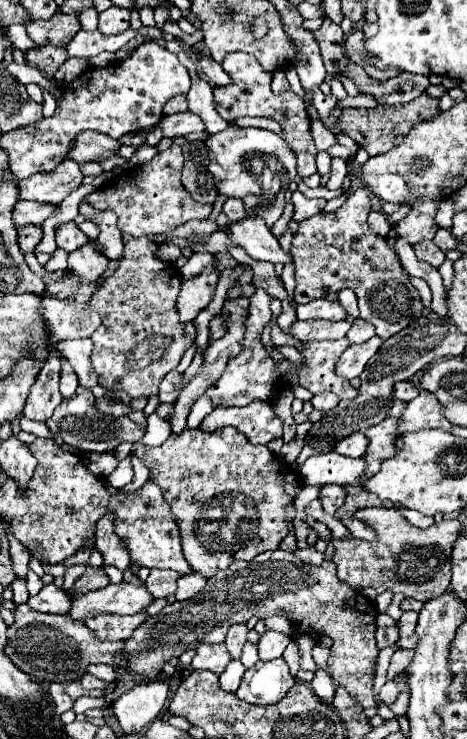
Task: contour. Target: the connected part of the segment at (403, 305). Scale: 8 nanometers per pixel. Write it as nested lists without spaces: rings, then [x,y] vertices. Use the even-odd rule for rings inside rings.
[[[355,189],[347,201],[329,215],[313,215],[301,221],[291,245],[295,265],[295,301],[309,303],[331,291],[349,287],[359,299],[361,319],[375,325],[377,335],[385,341],[405,329],[413,317],[423,313],[419,291],[411,285],[409,273],[401,269],[401,261],[383,237],[377,237],[367,223],[371,197],[367,189]]]

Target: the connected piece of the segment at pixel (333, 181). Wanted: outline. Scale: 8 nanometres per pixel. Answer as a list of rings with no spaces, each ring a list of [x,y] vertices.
[[[333,159],[331,177],[329,177],[327,189],[341,189],[345,175],[347,175],[347,163],[345,163],[345,159]]]

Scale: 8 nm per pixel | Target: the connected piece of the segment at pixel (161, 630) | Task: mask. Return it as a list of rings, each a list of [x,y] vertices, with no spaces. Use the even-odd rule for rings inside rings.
[[[265,551],[257,555],[253,561],[233,561],[225,571],[213,575],[207,579],[203,591],[197,597],[191,597],[189,601],[175,601],[167,605],[161,613],[147,617],[147,621],[137,627],[137,631],[125,641],[123,653],[127,655],[127,671],[135,671],[153,680],[162,672],[163,665],[171,657],[179,657],[187,649],[195,649],[199,643],[223,643],[225,633],[229,625],[233,623],[247,623],[253,615],[259,619],[265,619],[269,615],[275,615],[279,609],[293,613],[291,623],[295,627],[301,627],[301,633],[323,633],[333,639],[330,648],[330,656],[327,660],[328,670],[331,671],[335,687],[343,685],[363,707],[375,707],[375,693],[373,693],[373,679],[377,669],[377,643],[375,643],[375,605],[359,595],[359,591],[351,589],[343,581],[339,581],[335,565],[331,561],[323,561],[323,565],[307,565],[301,563],[293,553],[289,551]]]

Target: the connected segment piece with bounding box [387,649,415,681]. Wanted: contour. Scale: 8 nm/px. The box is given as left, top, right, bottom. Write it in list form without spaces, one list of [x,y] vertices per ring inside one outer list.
[[[398,649],[391,657],[390,666],[387,671],[387,681],[394,679],[396,673],[405,671],[412,662],[414,655],[414,649]]]

